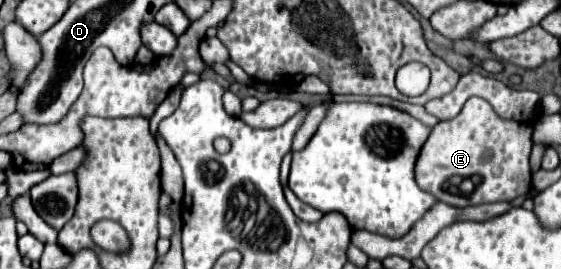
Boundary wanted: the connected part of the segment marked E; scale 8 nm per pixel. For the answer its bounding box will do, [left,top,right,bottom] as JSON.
[416,97,532,207]

